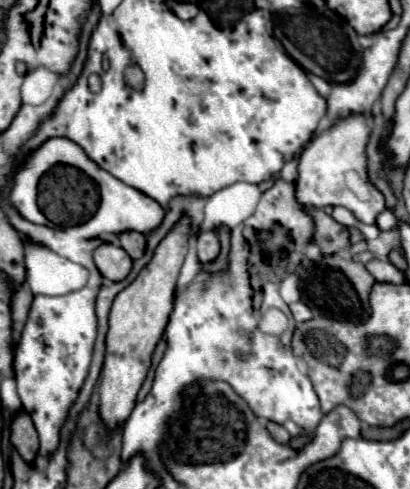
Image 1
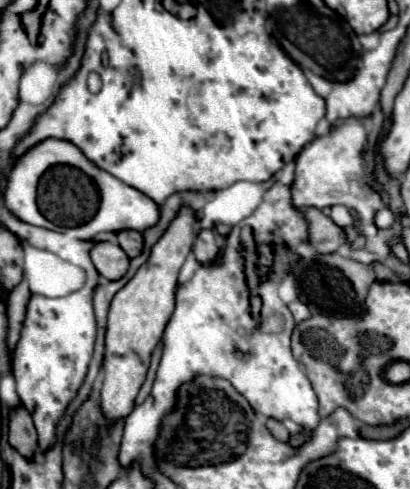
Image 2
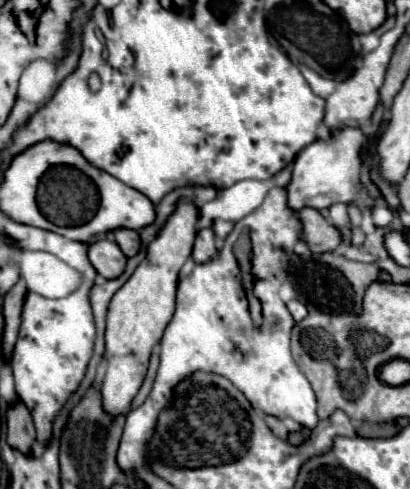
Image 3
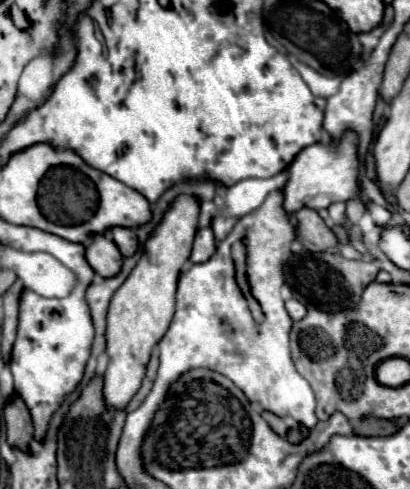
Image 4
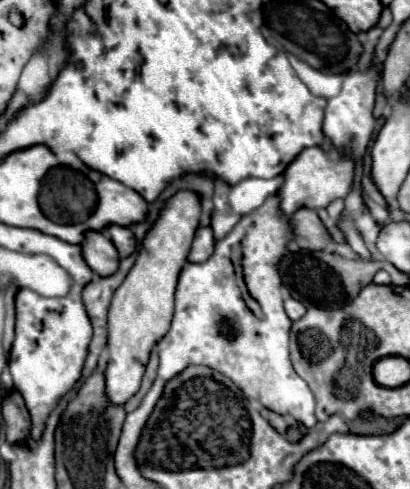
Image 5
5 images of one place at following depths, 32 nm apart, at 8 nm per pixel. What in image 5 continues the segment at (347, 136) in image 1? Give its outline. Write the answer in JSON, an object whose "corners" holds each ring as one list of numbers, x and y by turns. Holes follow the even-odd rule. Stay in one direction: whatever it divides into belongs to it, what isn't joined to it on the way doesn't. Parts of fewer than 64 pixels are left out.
{"corners":[[306,148,300,156,286,168,284,182,278,188,276,196,280,200,280,212,284,218,290,218,300,208,326,208,334,198,344,198,352,186,354,164,348,160,334,160,324,148]]}

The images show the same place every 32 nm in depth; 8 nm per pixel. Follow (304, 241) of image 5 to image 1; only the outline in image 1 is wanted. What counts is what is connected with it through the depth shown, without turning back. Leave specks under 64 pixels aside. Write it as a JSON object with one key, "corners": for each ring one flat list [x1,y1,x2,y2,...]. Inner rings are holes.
{"corners":[[310,208,308,214,314,220,314,236,312,242,320,248,322,254,334,254,342,246,348,246,348,230,340,226,332,216,324,214,318,208]]}

